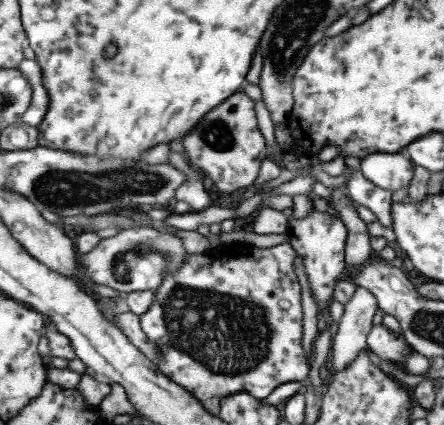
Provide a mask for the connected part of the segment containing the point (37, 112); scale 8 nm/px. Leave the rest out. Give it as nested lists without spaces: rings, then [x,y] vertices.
[[[24,59],[24,65],[18,65],[18,71],[22,71],[24,77],[30,79],[34,91],[36,91],[36,97],[32,99],[32,109],[28,109],[28,113],[24,113],[24,123],[26,125],[32,125],[32,127],[40,127],[46,113],[50,113],[50,95],[48,95],[48,89],[46,89],[46,83],[44,83],[44,73],[40,69],[40,63],[34,61],[34,59]]]

